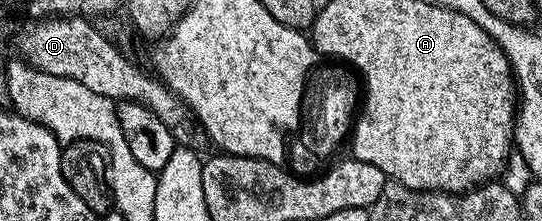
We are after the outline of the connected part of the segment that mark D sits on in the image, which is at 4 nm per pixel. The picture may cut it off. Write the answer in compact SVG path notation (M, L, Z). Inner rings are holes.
M48 17L31 21L19 35L19 51L24 60L39 71L53 73L57 77L69 77L81 81L85 89L101 93L101 97L112 101L143 103L168 129L174 133L180 144L187 145L197 132L197 123L166 84L158 78L146 75L139 67L134 67L97 28L90 18Z

